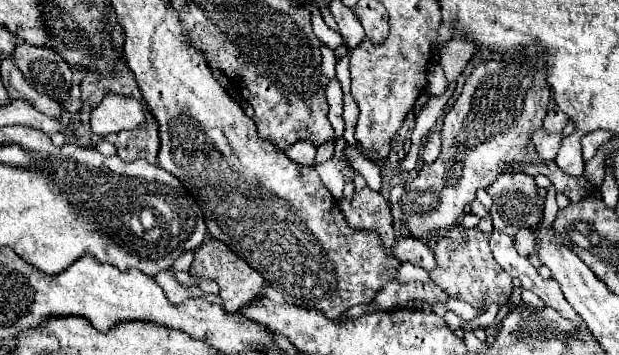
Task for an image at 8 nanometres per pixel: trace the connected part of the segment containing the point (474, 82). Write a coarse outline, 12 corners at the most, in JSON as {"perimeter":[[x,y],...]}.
{"perimeter":[[544,51],[484,61],[444,117],[422,185],[390,191],[394,227],[428,241],[500,173],[596,191],[542,161]]}

